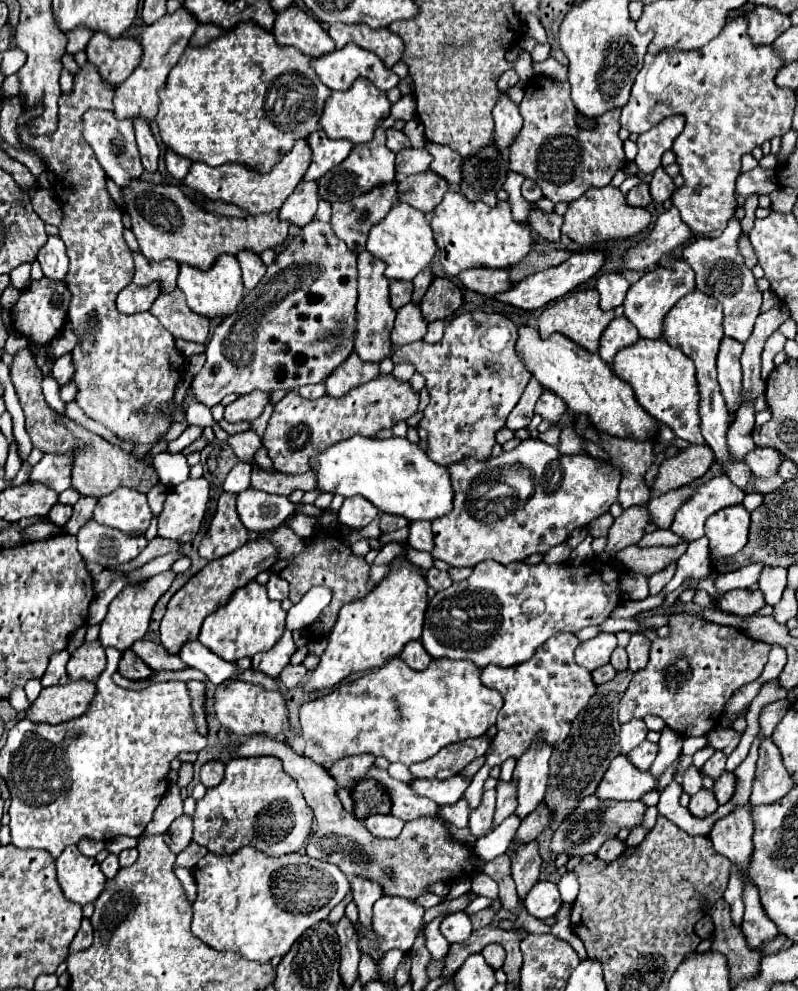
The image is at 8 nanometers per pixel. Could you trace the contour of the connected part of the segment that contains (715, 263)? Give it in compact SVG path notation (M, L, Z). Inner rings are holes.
M736 216L728 222L720 238L696 238L684 248L684 260L696 272L696 290L714 296L724 306L724 334L738 342L746 342L752 334L756 316L760 314L762 292L756 286L756 278L750 268L744 266L744 258L738 252L740 222Z

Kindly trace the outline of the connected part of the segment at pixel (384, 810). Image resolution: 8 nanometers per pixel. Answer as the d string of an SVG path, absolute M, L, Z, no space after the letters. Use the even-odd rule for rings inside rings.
M370 778L356 784L352 790L354 798L354 814L358 820L364 820L372 814L390 814L392 800L388 798L388 792L380 782L374 782Z

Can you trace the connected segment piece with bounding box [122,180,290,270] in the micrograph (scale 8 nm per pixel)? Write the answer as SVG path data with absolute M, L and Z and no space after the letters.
M134 180L122 192L132 218L132 232L140 244L140 252L148 260L170 258L178 264L208 270L222 254L236 256L242 250L262 254L264 250L278 248L288 238L290 224L278 220L278 210L260 216L246 214L244 218L224 218L192 204L178 186L154 186L142 180Z

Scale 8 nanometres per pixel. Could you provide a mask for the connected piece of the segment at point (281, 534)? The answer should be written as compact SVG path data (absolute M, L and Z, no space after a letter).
M282 524L278 530L272 530L268 534L268 538L276 544L280 558L290 558L292 564L288 568L284 568L280 572L280 576L290 584L290 594L288 598L292 600L292 604L296 604L312 586L328 586L334 596L332 602L322 610L322 614L318 616L318 620L308 628L310 632L310 640L322 640L328 636L328 632L332 630L338 612L344 604L348 602L356 602L364 596L368 596L376 582L370 580L370 564L362 558L362 556L354 556L352 550L348 546L344 546L342 538L336 534L328 534L328 532L320 532L318 538L312 540L312 544L304 546L302 538L298 538L286 524Z

